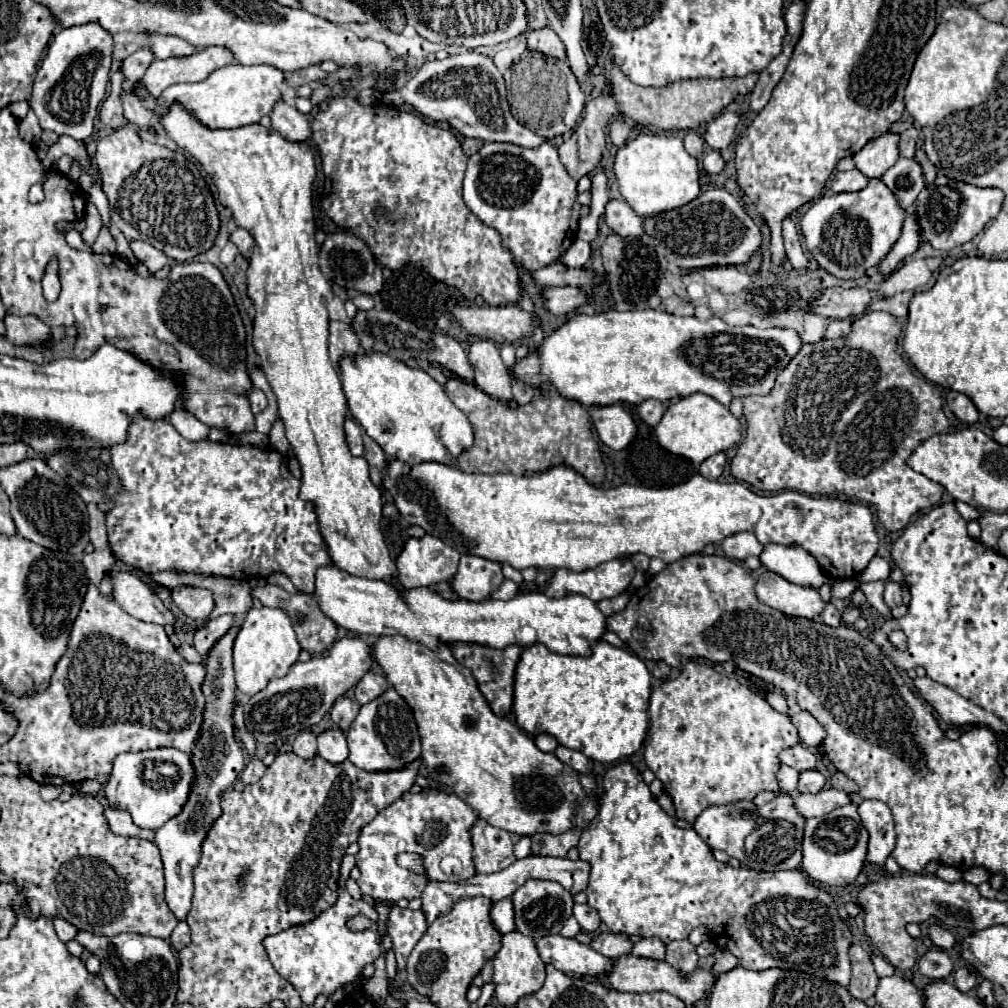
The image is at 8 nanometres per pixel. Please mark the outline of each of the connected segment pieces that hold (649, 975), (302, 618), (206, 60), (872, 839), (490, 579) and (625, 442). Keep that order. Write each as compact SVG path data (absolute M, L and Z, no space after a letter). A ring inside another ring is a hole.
M623 955L615 961L615 973L611 973L611 977L603 977L601 983L611 985L617 991L633 991L633 993L667 991L667 993L679 997L687 1007L693 1007L697 1001L707 997L707 993L713 989L715 981L717 981L717 977L711 969L695 969L691 975L683 975L679 969L671 967L667 961L655 961L655 959Z
M265 585L263 589L253 589L251 593L253 593L253 597L257 597L261 601L261 605L281 607L291 617L291 623L293 623L293 629L297 633L297 641L299 641L301 649L309 651L311 655L325 653L335 643L335 639L337 639L337 625L329 617L325 617L321 613L321 609L315 605L311 595L307 595L307 593L289 595L283 587L277 587L277 585Z
M203 49L191 57L171 57L165 61L153 61L139 81L151 97L159 97L163 89L175 83L195 83L203 81L215 69L233 63L227 49Z
M863 801L859 805L859 815L869 831L869 849L867 849L867 861L875 865L883 865L891 851L895 849L895 821L887 805L881 801Z
M461 555L457 575L451 581L455 593L467 601L487 599L501 583L503 573L499 563L471 555Z
M621 405L595 407L589 411L593 417L595 429L599 433L599 439L607 447L611 447L615 451L623 451L637 437L637 425L635 425L633 417Z

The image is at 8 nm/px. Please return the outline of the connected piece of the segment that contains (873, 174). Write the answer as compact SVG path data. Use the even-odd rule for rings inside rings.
M885 133L883 137L869 141L859 153L853 155L857 169L869 179L881 179L885 171L893 167L895 161L899 159L897 141L899 141L899 135L893 135L893 133Z

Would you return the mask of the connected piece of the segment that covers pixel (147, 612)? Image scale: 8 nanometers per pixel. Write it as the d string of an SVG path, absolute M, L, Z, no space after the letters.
M115 573L113 575L113 597L119 605L133 617L145 623L173 625L177 617L163 605L163 601L153 593L153 589L143 583L133 573Z

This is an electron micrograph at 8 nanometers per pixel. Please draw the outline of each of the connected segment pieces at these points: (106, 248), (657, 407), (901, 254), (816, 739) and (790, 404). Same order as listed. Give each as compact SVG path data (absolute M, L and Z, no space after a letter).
M101 227L97 241L93 243L93 251L95 253L115 253L115 239L111 235L111 231L107 227Z
M649 399L649 401L643 401L643 403L637 407L637 411L639 411L639 417L641 417L647 425L655 427L655 425L661 421L661 417L663 417L665 407L663 407L663 403L657 401L657 399Z
M907 217L903 223L903 233L893 245L893 249L887 253L887 257L881 261L881 273L891 273L901 259L911 255L919 247L919 225L915 225L915 217Z
M801 711L797 715L791 717L791 723L797 727L799 731L799 739L805 747L817 747L821 745L821 741L825 739L825 729L817 723L817 719L807 713L807 711Z
M873 311L873 313L865 313L863 317L857 317L851 325L851 333L847 337L841 337L837 341L831 339L823 339L817 343L809 343L803 345L799 349L799 353L789 361L789 365L777 375L777 381L771 389L769 395L749 395L743 397L743 417L747 419L747 437L743 439L743 443L737 449L737 455L731 461L731 473L733 477L747 481L749 485L763 489L763 491L783 491L783 489L793 489L793 491L801 491L801 493L809 493L809 495L831 495L831 493L843 493L849 497L857 497L861 501L867 501L871 505L877 505L877 515L883 523L883 527L891 533L905 529L905 525L911 521L913 515L927 511L935 505L939 505L941 495L943 495L943 487L933 483L931 479L923 477L921 473L915 473L911 467L905 465L905 459L915 451L915 447L925 441L927 437L935 435L935 433L947 433L951 423L943 413L943 397L937 385L931 385L929 381L925 381L923 377L913 375L913 371L907 367L905 359L901 357L899 349L897 349L897 339L901 335L901 327L895 321L893 315L883 313L883 311Z

